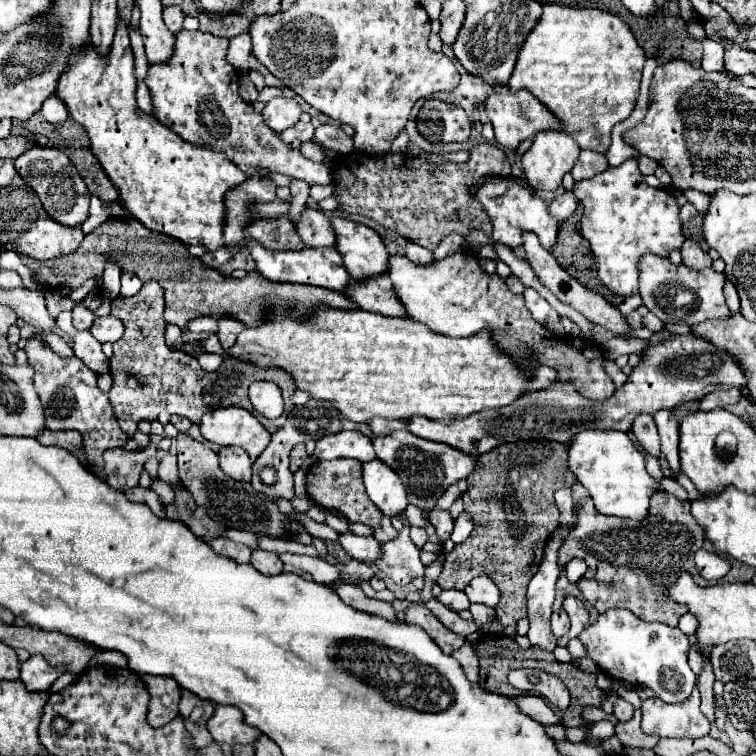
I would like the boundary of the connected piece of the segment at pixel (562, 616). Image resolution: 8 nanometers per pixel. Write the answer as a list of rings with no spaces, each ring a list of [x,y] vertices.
[[[565,610],[553,612],[553,616],[551,616],[551,630],[553,630],[553,634],[557,638],[567,634],[567,630],[569,630],[569,616],[565,614]]]

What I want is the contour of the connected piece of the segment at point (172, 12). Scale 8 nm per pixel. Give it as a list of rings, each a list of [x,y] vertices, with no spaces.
[[[169,6],[169,8],[163,10],[163,22],[173,34],[177,34],[181,30],[183,18],[185,18],[185,14],[183,14],[183,10],[179,6]]]

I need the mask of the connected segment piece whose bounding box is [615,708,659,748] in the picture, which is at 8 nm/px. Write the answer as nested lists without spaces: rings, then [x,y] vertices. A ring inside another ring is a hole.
[[[637,708],[633,718],[629,722],[617,722],[615,726],[615,736],[619,738],[619,742],[623,746],[633,746],[633,748],[655,748],[655,744],[659,742],[659,738],[647,736],[643,734],[643,730],[639,728],[641,722],[641,710]]]

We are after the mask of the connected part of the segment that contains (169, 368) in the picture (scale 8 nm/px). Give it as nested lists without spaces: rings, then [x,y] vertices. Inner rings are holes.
[[[149,280],[143,284],[143,288],[131,296],[131,298],[115,298],[111,300],[111,316],[119,318],[125,326],[125,334],[121,336],[121,340],[117,344],[113,344],[113,356],[109,360],[109,370],[113,376],[113,388],[109,390],[109,400],[111,406],[115,408],[115,416],[119,420],[119,426],[133,436],[135,426],[139,424],[139,420],[155,420],[159,416],[159,412],[169,412],[169,414],[179,414],[189,418],[193,424],[201,422],[201,416],[213,408],[225,408],[225,406],[241,406],[251,410],[249,398],[247,398],[247,388],[253,380],[271,380],[281,388],[283,400],[285,400],[285,412],[289,412],[293,408],[291,404],[291,394],[295,392],[295,384],[293,378],[289,374],[285,374],[285,370],[277,370],[277,368],[269,368],[269,370],[261,370],[253,364],[245,364],[237,358],[229,358],[223,360],[219,370],[215,372],[203,372],[197,358],[185,354],[183,350],[169,350],[163,338],[163,330],[165,330],[165,318],[163,318],[163,290],[157,282]]]

